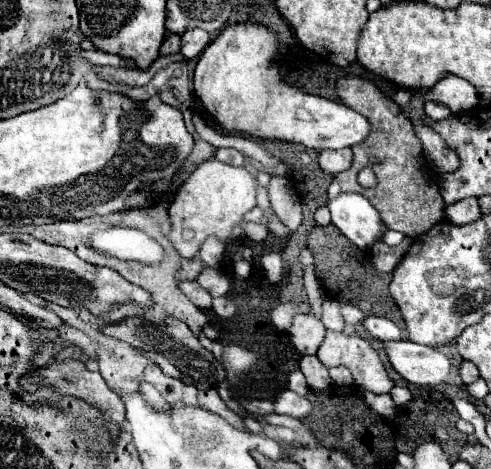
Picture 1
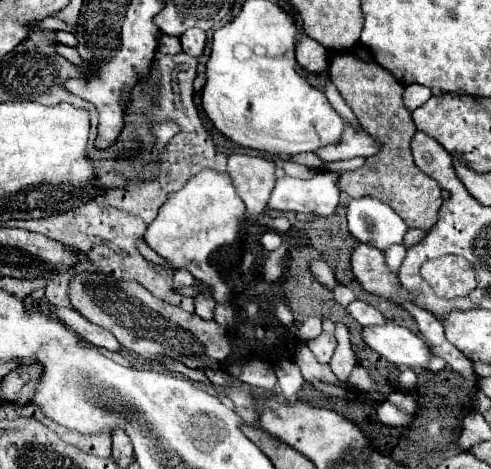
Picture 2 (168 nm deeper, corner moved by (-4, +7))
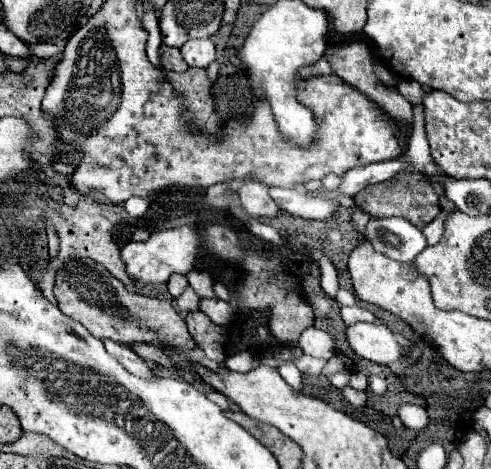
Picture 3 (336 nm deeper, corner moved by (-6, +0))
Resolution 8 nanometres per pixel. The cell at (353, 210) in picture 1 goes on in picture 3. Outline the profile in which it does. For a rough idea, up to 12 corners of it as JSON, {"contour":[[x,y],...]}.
{"contour":[[372,218],[366,238],[378,252],[412,262],[428,246],[404,218]]}

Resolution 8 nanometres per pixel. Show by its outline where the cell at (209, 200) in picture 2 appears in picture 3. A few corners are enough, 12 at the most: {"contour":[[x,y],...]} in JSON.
{"contour":[[194,226],[154,232],[120,250],[134,282],[162,284],[194,270]]}

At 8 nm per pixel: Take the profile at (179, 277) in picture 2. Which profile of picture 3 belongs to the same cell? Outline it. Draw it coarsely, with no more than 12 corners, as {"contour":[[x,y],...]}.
{"contour":[[174,274],[168,280],[168,292],[174,298],[188,286],[184,274]]}

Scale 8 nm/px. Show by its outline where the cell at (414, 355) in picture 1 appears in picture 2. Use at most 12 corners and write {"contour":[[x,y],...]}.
{"contour":[[396,323],[364,327],[364,341],[390,363],[428,369],[432,349]]}

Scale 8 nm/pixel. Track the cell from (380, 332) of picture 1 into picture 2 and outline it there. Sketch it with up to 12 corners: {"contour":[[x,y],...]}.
{"contour":[[358,299],[348,311],[364,327],[388,321],[378,309]]}

